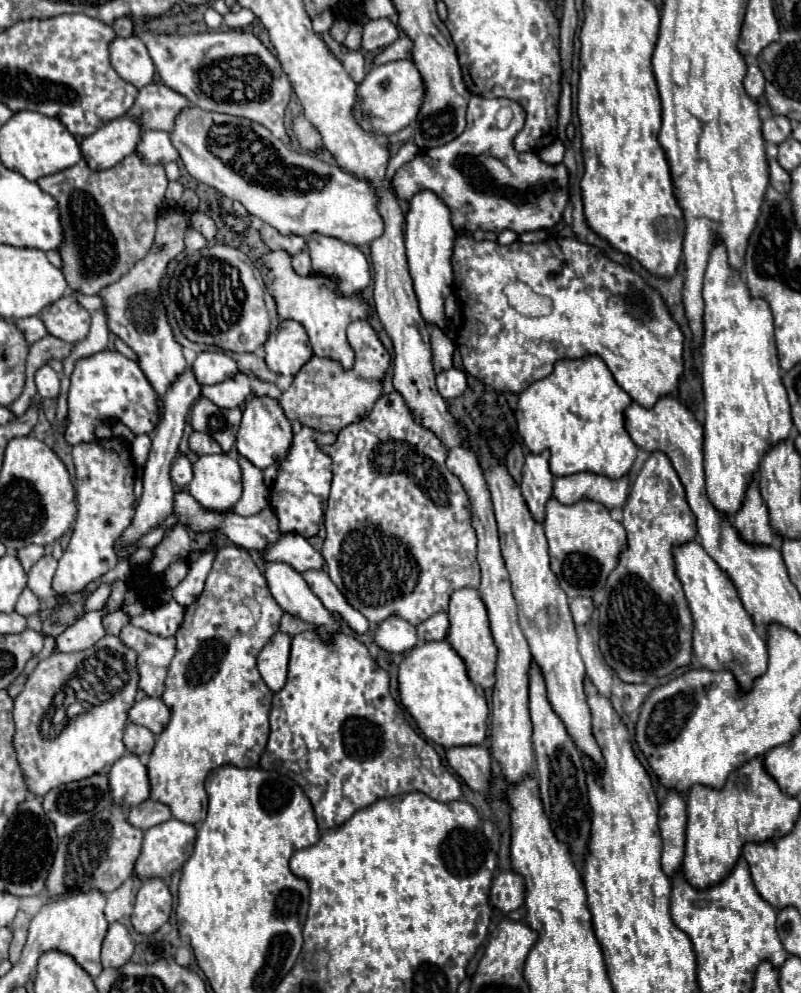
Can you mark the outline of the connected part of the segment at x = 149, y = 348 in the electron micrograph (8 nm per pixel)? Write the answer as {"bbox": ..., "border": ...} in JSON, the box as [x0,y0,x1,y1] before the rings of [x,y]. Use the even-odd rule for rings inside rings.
{"bbox":[100,211,216,415],"border":[[[168,211],[164,215],[158,215],[156,239],[154,239],[154,247],[150,249],[150,253],[144,259],[140,259],[118,283],[112,283],[110,287],[100,291],[100,297],[104,299],[104,307],[108,311],[108,327],[136,351],[138,365],[158,395],[160,415],[164,411],[162,403],[164,403],[164,391],[168,391],[168,383],[172,383],[172,379],[176,379],[176,375],[180,375],[180,371],[188,367],[182,355],[182,347],[172,337],[172,329],[168,325],[166,311],[162,305],[162,295],[160,295],[160,279],[166,273],[168,261],[174,259],[184,249],[186,227],[194,227],[208,241],[214,241],[216,223],[214,219],[210,219],[208,215],[200,211],[196,213]]]}

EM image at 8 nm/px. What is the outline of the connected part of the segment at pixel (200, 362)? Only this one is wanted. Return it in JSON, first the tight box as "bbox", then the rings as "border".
{"bbox":[192,351,238,385],"border":[[[224,351],[198,353],[196,361],[192,363],[192,371],[200,385],[216,385],[238,373],[234,359]]]}

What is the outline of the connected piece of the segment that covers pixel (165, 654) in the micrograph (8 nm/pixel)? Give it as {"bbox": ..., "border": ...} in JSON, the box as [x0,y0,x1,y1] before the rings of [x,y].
{"bbox":[120,625,176,697],"border":[[[126,625],[120,631],[120,641],[138,653],[136,665],[140,671],[140,689],[148,697],[160,697],[164,691],[164,679],[166,679],[168,665],[174,657],[176,639],[160,637],[140,627]]]}

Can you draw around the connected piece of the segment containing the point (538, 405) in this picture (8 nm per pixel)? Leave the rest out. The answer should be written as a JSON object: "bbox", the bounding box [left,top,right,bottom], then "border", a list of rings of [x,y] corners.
{"bbox":[516,355,638,479],"border":[[[598,355],[560,359],[548,377],[534,381],[526,391],[520,393],[516,409],[518,433],[532,453],[540,453],[542,449],[550,451],[550,471],[554,477],[590,471],[610,479],[620,479],[630,471],[638,453],[638,447],[632,443],[632,439],[628,439],[628,431],[624,431],[624,407],[628,407],[628,403],[632,403],[630,395],[618,387],[606,363]]]}

